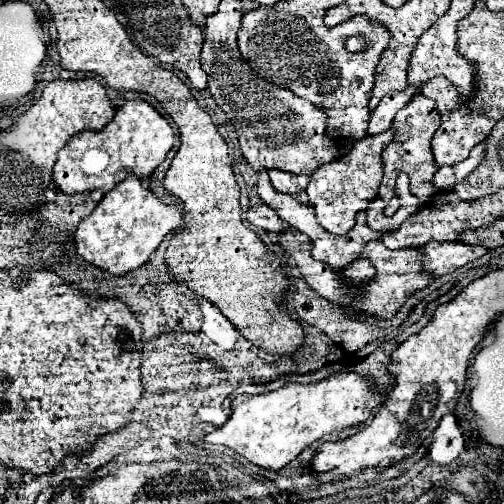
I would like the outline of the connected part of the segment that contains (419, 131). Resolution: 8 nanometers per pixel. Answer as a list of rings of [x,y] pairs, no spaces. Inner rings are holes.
[[[417,96],[413,98],[393,120],[393,130],[395,130],[395,140],[385,148],[383,152],[383,170],[385,176],[381,180],[379,186],[379,198],[383,198],[385,202],[395,200],[395,180],[399,176],[399,172],[405,172],[409,176],[409,190],[413,196],[417,198],[425,198],[435,194],[435,186],[433,186],[433,176],[439,170],[437,162],[433,160],[433,150],[431,150],[431,138],[437,132],[437,106],[433,100],[425,98],[425,96]]]

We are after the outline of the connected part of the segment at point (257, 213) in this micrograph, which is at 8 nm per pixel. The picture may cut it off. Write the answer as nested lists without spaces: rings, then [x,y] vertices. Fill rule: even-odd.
[[[253,206],[247,210],[247,220],[253,226],[259,226],[267,232],[281,232],[287,228],[287,224],[269,208],[269,206]]]

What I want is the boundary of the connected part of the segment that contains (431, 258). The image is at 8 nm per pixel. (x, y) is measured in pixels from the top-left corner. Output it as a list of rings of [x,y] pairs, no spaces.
[[[429,242],[423,246],[423,268],[433,276],[443,276],[485,254],[487,248],[483,246],[469,246],[463,242]]]

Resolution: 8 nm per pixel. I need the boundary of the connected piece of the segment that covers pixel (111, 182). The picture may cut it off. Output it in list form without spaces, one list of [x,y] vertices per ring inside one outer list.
[[[131,100],[115,112],[103,132],[81,132],[81,136],[73,136],[67,146],[59,150],[59,160],[53,168],[55,188],[65,194],[91,190],[101,190],[107,194],[113,186],[125,180],[127,174],[121,174],[121,168],[137,178],[151,176],[153,170],[167,158],[173,142],[175,134],[169,122],[147,102]]]

